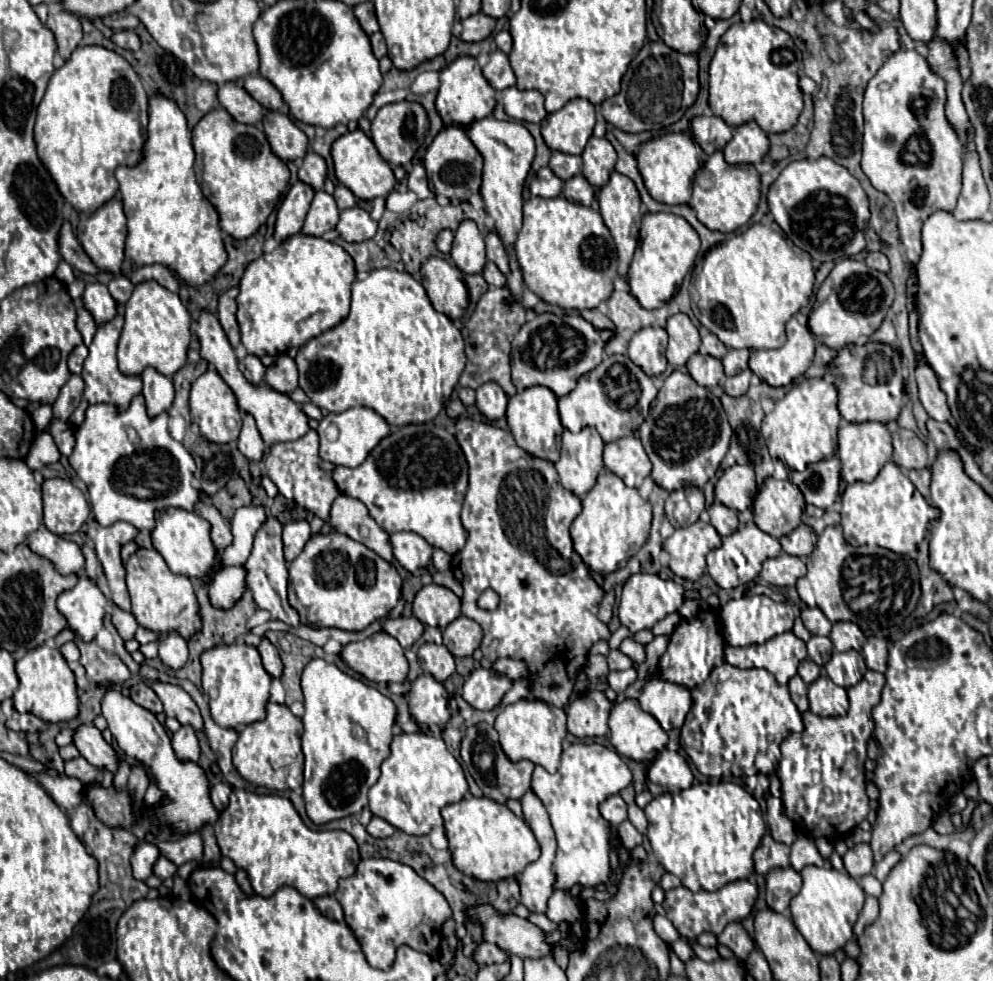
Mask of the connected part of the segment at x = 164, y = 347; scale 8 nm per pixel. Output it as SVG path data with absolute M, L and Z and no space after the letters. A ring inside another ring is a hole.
M157 281L139 283L133 289L131 299L125 305L125 327L119 339L119 371L123 375L141 375L145 367L161 371L165 377L173 377L187 361L187 349L191 341L191 317L177 293L167 291Z

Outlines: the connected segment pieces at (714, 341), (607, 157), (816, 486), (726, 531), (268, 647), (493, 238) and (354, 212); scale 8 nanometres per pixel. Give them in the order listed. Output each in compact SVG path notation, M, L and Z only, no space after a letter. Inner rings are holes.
M707 333L703 339L701 339L701 349L699 353L703 355L713 355L717 359L723 359L727 355L727 347L713 335L713 333Z
M591 137L581 157L583 157L583 177L593 187L597 189L603 187L609 181L609 175L613 173L617 163L617 153L613 145L607 139Z
M837 457L813 463L803 473L799 471L789 473L789 481L801 489L805 501L821 509L827 509L837 501L839 477L841 477L841 467Z
M715 501L709 509L709 517L711 517L711 525L717 529L717 533L721 537L731 535L737 527L739 527L739 519L737 519L737 511L725 507L723 503Z
M263 637L261 643L257 645L257 651L259 651L261 659L263 659L265 671L267 671L273 679L279 679L279 677L281 677L281 671L283 671L283 665L281 665L281 657L279 657L277 647L275 647L267 637Z
M495 231L485 235L485 247L487 247L487 259L497 263L497 267L501 269L503 275L509 275L507 253L505 253L505 247L503 247L503 243L501 243L501 239L499 239L499 235Z
M351 207L341 211L335 229L345 241L367 241L377 233L377 221L373 221L361 207Z

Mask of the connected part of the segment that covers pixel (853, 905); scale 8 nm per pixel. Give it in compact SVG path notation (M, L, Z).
M803 867L801 891L791 899L791 919L811 949L819 955L831 955L843 949L853 937L853 925L863 909L865 891L845 873L823 867Z

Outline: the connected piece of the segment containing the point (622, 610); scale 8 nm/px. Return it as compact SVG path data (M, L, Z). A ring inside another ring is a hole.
M647 573L631 575L623 585L623 593L619 601L619 619L625 627L629 627L631 633L637 633L641 629L651 629L657 621L679 611L679 607L683 605L684 594L685 589L677 585L673 579L663 581L659 575L647 575Z

